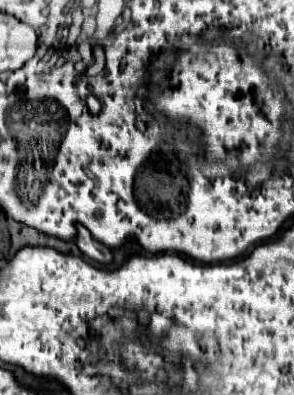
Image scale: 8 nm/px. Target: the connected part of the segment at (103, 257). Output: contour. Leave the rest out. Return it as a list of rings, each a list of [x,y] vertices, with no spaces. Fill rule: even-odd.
[[[78,227],[78,237],[76,237],[76,245],[78,249],[92,261],[100,263],[100,265],[112,265],[114,263],[114,255],[112,249],[108,249],[106,245],[98,243],[96,239],[92,239],[90,231],[84,227]]]

